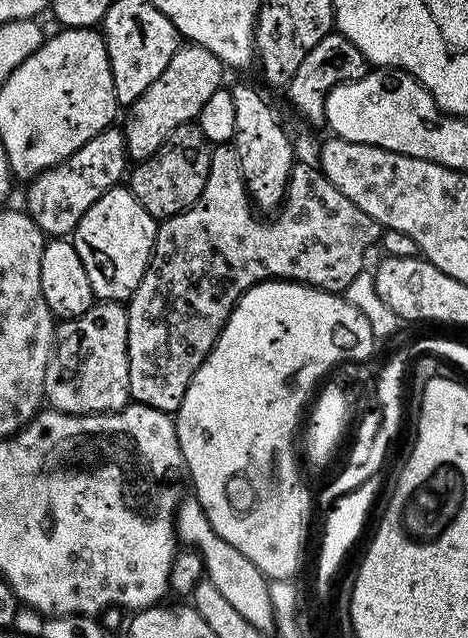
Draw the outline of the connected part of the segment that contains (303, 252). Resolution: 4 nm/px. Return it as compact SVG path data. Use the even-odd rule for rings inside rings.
M229 144L216 145L211 154L211 166L207 170L207 186L203 186L203 194L199 194L197 201L186 212L169 216L166 220L158 223L157 237L153 243L153 253L149 259L145 276L139 282L135 294L127 302L127 354L129 355L127 358L127 382L129 383L129 398L132 403L151 406L155 410L176 414L183 402L183 394L187 394L187 386L191 382L191 378L195 378L195 370L199 370L199 366L203 366L207 354L211 354L219 334L224 330L225 323L229 320L229 315L233 312L233 307L237 305L241 295L249 288L253 288L256 284L261 284L267 279L292 280L294 284L307 284L311 288L321 289L322 292L344 294L347 286L351 286L351 278L360 276L366 271L365 259L368 258L373 244L375 248L375 245L380 241L383 231L377 220L371 218L371 214L359 210L359 206L355 206L355 202L351 202L351 198L347 198L347 194L339 194L339 190L335 190L335 186L331 186L331 182L323 175L320 167L313 165L312 168L311 165L301 164L301 162L294 163L293 173L289 179L289 189L285 191L284 201L273 218L273 221L269 221L269 218L262 218L253 201L250 200L245 180L241 177L239 158L234 148Z

